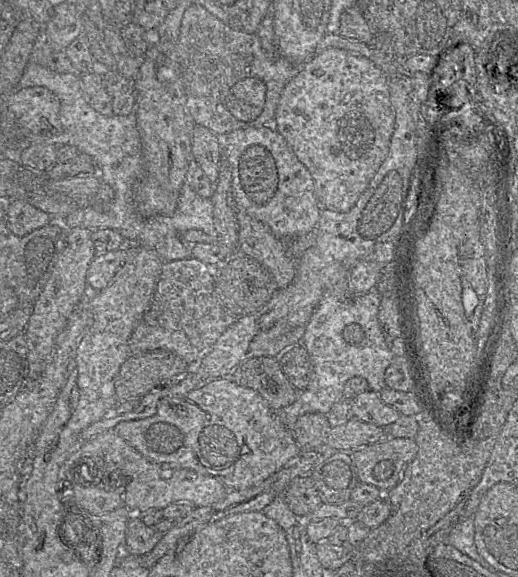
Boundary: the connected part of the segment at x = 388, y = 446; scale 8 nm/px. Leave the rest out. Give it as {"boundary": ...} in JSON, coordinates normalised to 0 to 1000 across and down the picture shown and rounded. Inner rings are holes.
{"boundary":[[[747,759],[730,768],[712,769],[681,780],[687,820],[693,835],[714,839],[745,854],[774,834],[780,811],[799,795],[807,773],[793,759]]]}

